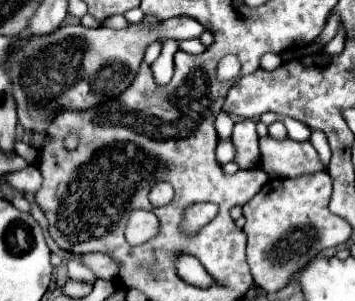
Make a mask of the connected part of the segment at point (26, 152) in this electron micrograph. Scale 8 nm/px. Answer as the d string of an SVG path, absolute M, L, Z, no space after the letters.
M16 142L16 154L22 156L28 164L34 164L36 162L36 156L38 156L36 148L32 148L30 144L24 144L24 142Z

